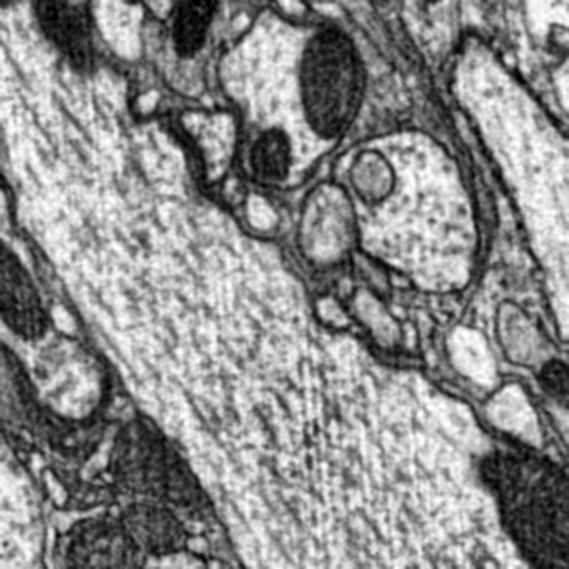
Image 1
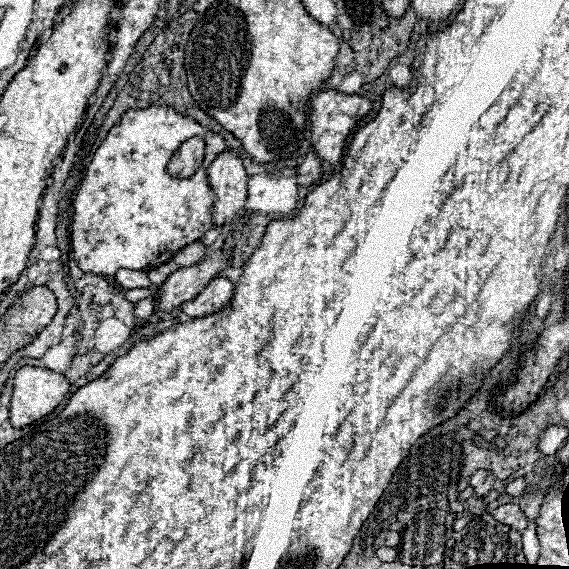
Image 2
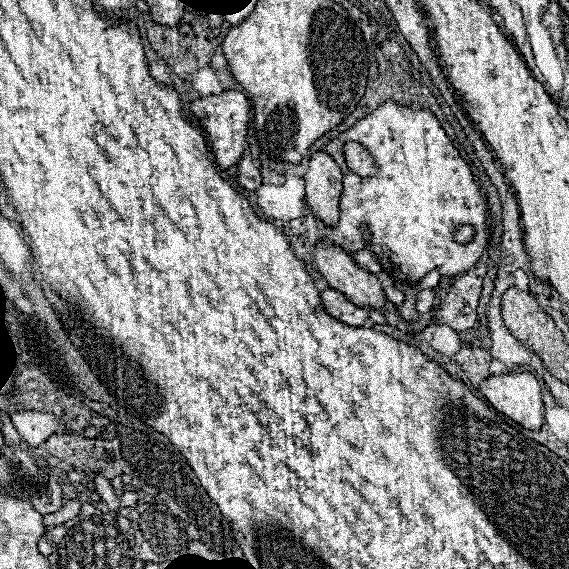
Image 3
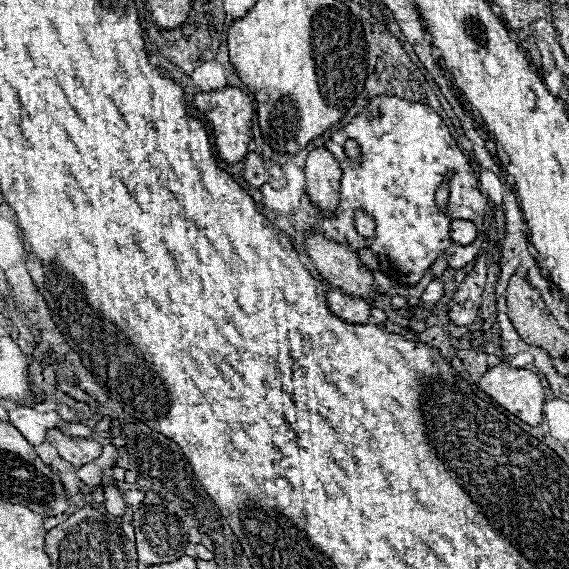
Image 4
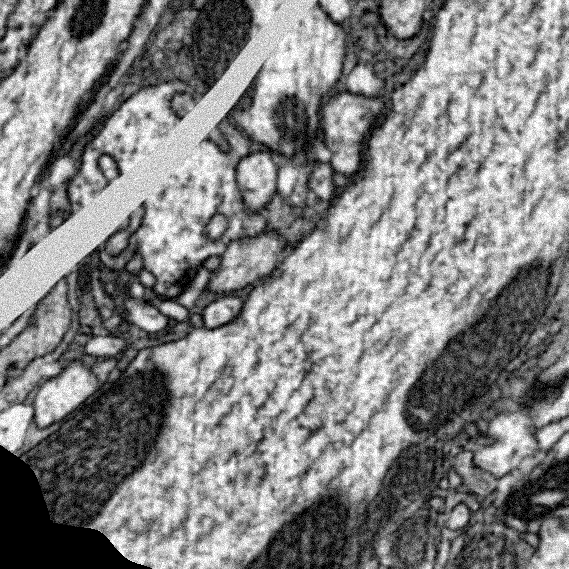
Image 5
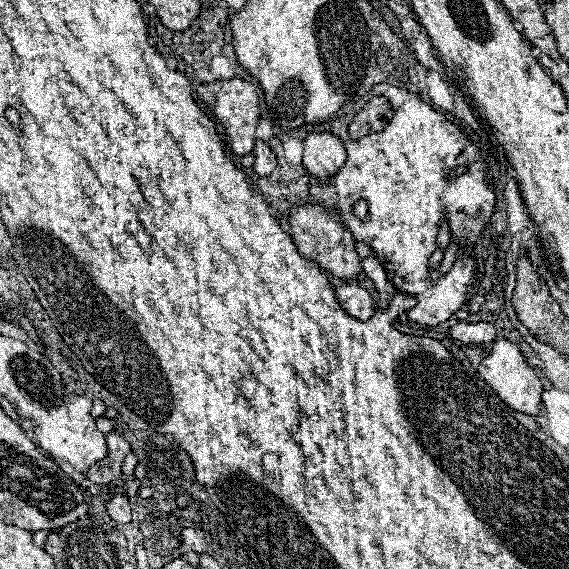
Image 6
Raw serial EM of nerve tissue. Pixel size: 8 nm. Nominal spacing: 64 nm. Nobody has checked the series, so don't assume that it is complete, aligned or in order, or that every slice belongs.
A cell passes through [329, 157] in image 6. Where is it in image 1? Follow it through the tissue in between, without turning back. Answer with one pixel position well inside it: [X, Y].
[326, 234]

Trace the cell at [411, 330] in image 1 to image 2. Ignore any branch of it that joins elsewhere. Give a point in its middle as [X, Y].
[142, 311]

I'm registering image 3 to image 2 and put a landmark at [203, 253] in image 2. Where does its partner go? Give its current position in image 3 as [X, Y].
[347, 262]

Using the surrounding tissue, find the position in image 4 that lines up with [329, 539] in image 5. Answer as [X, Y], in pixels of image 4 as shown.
[248, 529]

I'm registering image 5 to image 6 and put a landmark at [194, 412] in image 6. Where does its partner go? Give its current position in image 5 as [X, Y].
[382, 421]

